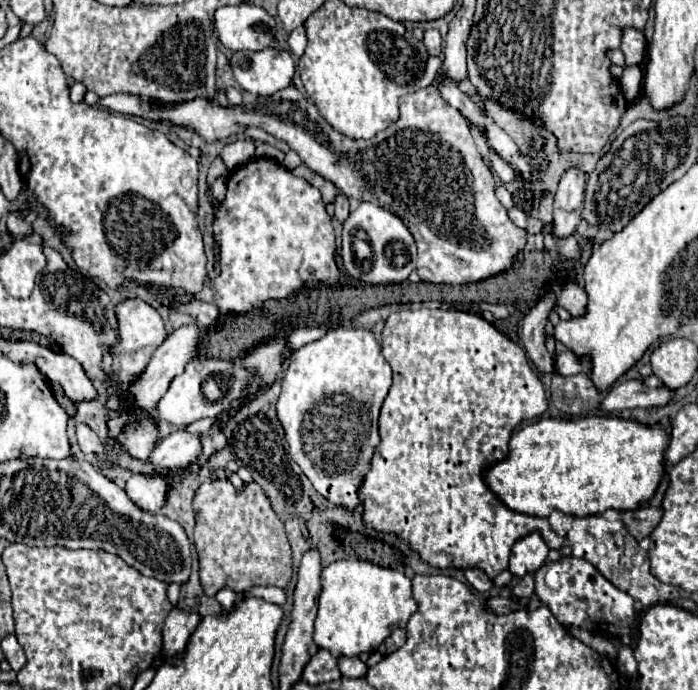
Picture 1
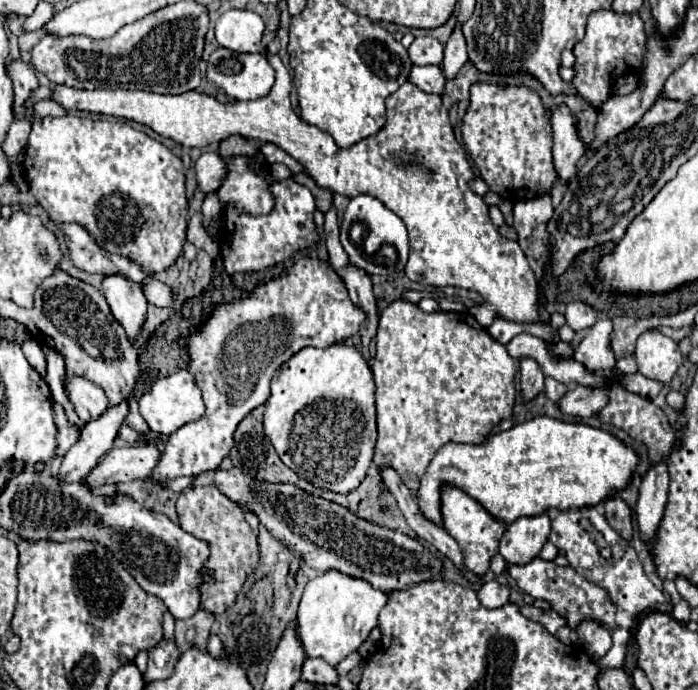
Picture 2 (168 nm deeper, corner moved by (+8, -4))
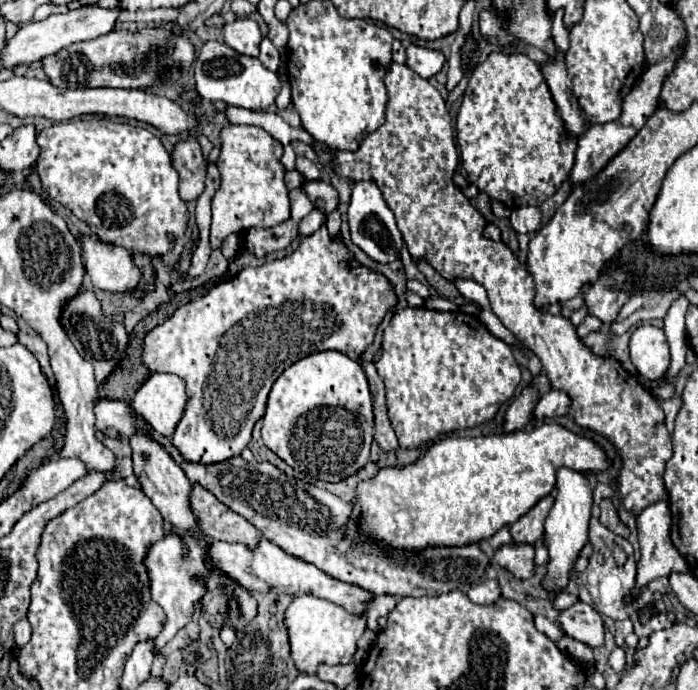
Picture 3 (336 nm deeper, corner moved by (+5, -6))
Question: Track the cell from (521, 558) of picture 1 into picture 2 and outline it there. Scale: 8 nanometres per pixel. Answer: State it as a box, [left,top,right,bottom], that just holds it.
[499,514,551,566]

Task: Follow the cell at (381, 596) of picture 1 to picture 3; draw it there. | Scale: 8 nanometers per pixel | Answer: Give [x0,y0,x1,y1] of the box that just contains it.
[284,596,366,674]

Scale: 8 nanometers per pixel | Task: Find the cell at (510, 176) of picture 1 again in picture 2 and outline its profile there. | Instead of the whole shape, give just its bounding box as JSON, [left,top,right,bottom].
[442,24,467,80]

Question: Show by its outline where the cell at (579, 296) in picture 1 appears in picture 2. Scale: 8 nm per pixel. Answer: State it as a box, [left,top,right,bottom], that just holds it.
[565,302,597,330]

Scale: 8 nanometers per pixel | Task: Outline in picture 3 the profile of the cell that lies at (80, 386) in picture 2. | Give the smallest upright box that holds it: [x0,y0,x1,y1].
[94,400,490,598]

